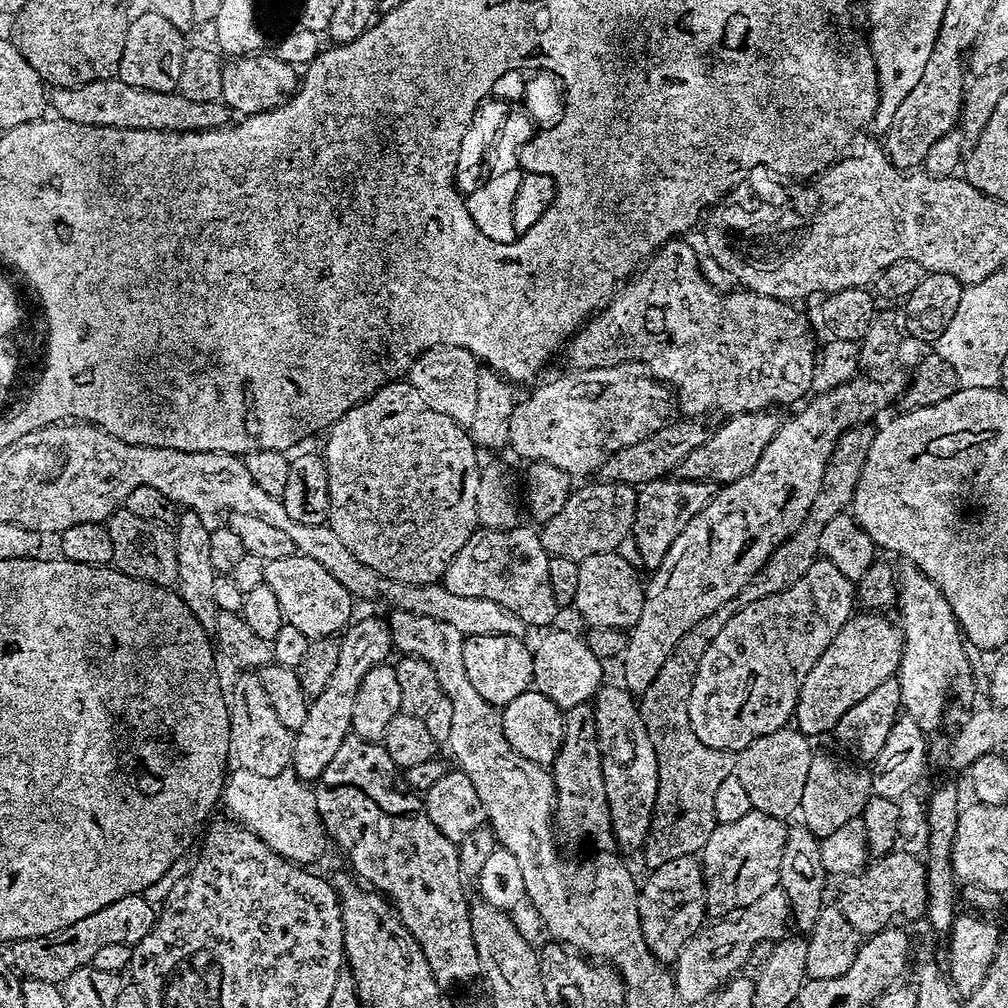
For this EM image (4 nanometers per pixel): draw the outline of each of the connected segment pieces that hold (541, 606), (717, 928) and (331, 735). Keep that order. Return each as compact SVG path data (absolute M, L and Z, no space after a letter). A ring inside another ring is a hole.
M519 526L508 532L477 531L444 571L444 588L462 598L498 602L518 617L521 625L544 629L552 626L547 624L555 622L558 609L550 590L550 557L542 546L539 531L532 528Z
M744 910L736 919L736 922L720 920L712 927L705 927L688 941L674 962L676 988L686 1004L711 999L744 970L752 952L760 946L756 941L756 934L752 934L750 930L749 912Z
M364 620L354 628L343 633L339 641L338 667L334 669L326 690L315 693L308 710L306 726L302 726L302 730L294 736L290 768L305 782L316 779L319 781L330 762L334 762L338 748L352 732L354 702L358 698L362 680L366 678L366 674L370 674L372 668L385 663L389 659L388 655L393 655L394 652L392 634L385 621L383 624L380 620Z

